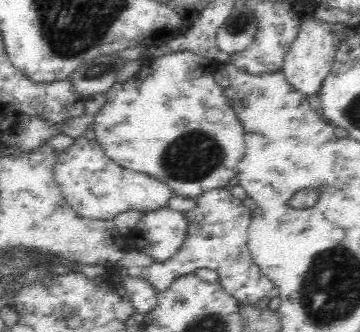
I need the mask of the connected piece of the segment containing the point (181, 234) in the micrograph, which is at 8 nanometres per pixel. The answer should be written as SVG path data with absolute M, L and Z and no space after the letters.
M165 207L144 214L131 235L153 260L165 262L179 251L186 233L185 215Z

